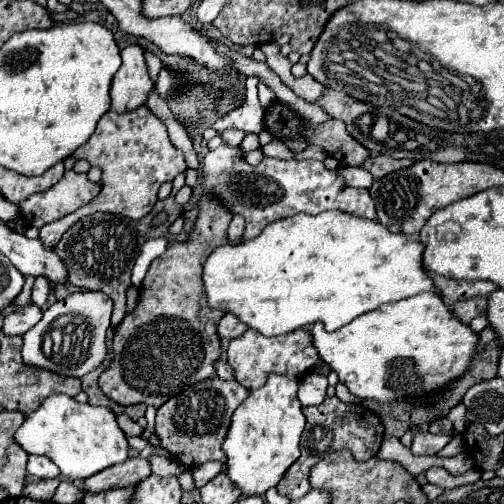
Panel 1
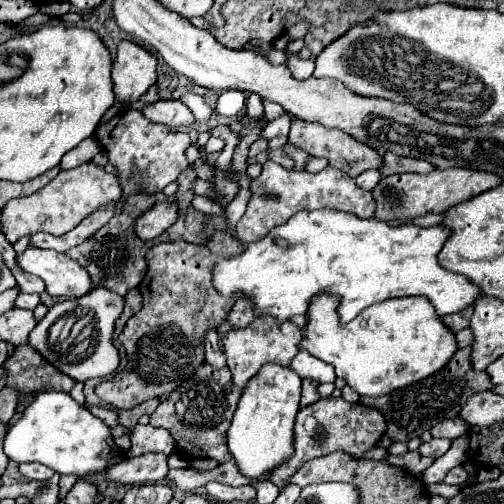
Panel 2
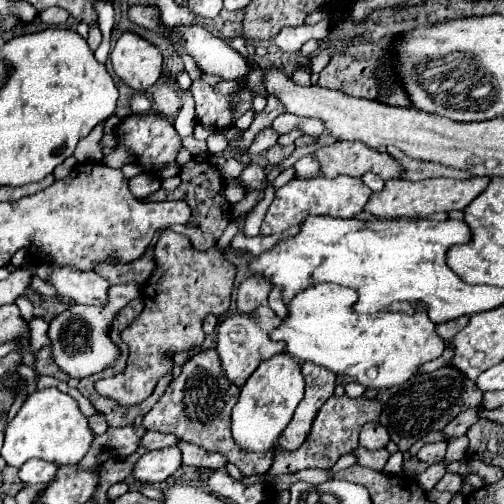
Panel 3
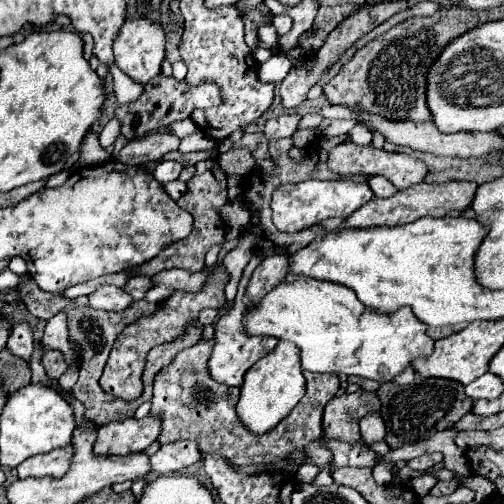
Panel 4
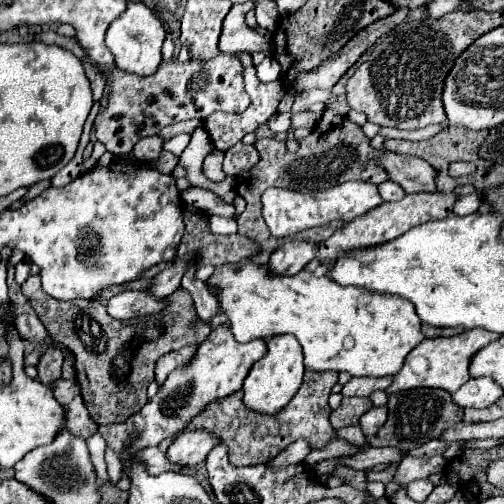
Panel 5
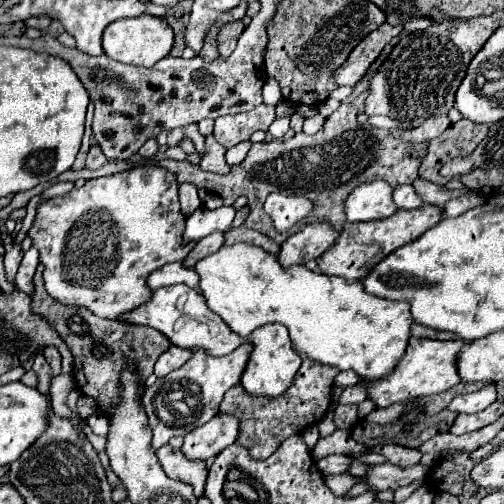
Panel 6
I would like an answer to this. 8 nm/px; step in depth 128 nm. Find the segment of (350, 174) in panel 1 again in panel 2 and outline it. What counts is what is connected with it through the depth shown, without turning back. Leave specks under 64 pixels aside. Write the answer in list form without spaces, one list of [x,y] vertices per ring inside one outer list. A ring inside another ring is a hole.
[[[366,170],[366,172],[362,172],[360,176],[356,176],[356,184],[360,186],[360,188],[364,188],[364,190],[372,190],[378,182],[380,182],[380,172],[378,170]]]

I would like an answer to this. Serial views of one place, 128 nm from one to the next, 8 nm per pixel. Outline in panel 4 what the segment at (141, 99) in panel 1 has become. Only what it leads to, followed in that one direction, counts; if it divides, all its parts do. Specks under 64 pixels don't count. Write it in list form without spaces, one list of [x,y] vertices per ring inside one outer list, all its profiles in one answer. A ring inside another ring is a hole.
[[[138,18],[138,20],[126,20],[122,24],[116,40],[114,40],[114,58],[116,66],[128,74],[132,80],[144,84],[152,80],[160,72],[160,62],[164,60],[164,44],[166,44],[166,34],[162,24],[150,20],[150,18]],[[94,132],[86,134],[78,164],[80,164],[80,166],[98,166],[98,164],[106,164],[110,158],[112,158],[112,156],[98,144],[98,136],[96,136]]]

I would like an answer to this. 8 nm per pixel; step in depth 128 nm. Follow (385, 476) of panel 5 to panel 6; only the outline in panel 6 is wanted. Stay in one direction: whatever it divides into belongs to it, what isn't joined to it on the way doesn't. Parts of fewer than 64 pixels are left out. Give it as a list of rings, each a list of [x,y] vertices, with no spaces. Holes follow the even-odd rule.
[[[348,473],[328,475],[324,477],[325,484],[337,496],[345,495],[354,484],[362,482],[362,478],[353,477]]]

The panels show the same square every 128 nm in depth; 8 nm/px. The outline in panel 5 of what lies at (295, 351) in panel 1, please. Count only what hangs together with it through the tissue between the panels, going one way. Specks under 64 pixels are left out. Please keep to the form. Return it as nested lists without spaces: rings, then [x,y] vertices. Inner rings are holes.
[[[222,324],[210,332],[210,336],[198,346],[196,356],[192,356],[192,360],[188,364],[184,364],[184,368],[176,368],[176,372],[172,372],[166,378],[166,382],[158,388],[156,396],[152,396],[140,412],[132,414],[122,424],[100,426],[98,432],[104,436],[106,444],[110,444],[114,448],[114,452],[118,452],[118,454],[124,448],[124,440],[128,436],[132,436],[132,432],[136,432],[138,438],[130,452],[138,452],[148,446],[158,446],[164,438],[174,438],[176,434],[180,434],[190,424],[192,416],[202,412],[202,408],[206,408],[214,400],[226,398],[226,396],[234,394],[236,390],[240,390],[250,368],[264,354],[266,354],[264,340],[252,340],[252,342],[240,344],[234,340],[230,326]]]

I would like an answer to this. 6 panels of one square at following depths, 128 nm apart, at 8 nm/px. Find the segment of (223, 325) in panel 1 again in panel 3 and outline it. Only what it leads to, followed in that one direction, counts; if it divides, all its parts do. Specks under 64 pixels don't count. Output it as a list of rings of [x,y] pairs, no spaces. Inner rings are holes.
[[[250,276],[238,288],[236,306],[240,308],[240,312],[252,312],[262,304],[262,300],[268,298],[270,290],[272,290],[270,280],[264,280],[264,276]]]

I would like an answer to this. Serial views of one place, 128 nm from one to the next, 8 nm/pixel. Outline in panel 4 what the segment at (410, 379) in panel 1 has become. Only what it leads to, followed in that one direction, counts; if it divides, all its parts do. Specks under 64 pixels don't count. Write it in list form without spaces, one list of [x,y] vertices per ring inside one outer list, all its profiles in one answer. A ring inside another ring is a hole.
[[[296,278],[294,282],[282,282],[272,288],[258,304],[248,304],[248,314],[244,316],[244,330],[254,336],[274,336],[278,340],[294,342],[302,352],[302,368],[310,372],[334,372],[346,376],[362,376],[376,382],[390,382],[398,376],[416,356],[428,356],[434,350],[434,340],[426,336],[426,324],[416,320],[410,308],[398,308],[392,314],[382,314],[366,308],[356,294],[342,286],[324,280],[312,278]],[[342,358],[354,358],[352,366],[338,364]]]

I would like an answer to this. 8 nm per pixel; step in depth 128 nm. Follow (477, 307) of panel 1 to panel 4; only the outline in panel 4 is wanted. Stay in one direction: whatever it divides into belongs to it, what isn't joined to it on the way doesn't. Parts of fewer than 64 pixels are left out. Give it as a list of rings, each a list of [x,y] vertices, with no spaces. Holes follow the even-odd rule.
[[[456,324],[456,326],[444,326],[444,328],[432,328],[432,326],[428,326],[428,328],[426,328],[426,332],[428,332],[428,336],[430,336],[430,338],[440,340],[440,338],[446,338],[446,336],[450,336],[450,334],[460,332],[462,328],[464,328],[464,324]]]

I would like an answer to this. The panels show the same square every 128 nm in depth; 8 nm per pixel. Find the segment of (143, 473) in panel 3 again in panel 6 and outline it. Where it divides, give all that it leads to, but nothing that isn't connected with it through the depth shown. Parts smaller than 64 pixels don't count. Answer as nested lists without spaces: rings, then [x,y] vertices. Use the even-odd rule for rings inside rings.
[[[216,414],[204,426],[192,430],[184,438],[182,452],[190,460],[210,460],[226,446],[234,444],[240,434],[240,422],[232,414]]]

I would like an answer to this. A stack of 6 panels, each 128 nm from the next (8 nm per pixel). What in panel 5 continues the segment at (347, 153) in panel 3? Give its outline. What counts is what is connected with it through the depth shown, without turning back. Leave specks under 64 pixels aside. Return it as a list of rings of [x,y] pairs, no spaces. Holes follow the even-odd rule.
[[[386,152],[384,156],[378,158],[378,164],[386,168],[390,178],[400,184],[408,194],[418,194],[418,192],[436,192],[434,184],[434,168],[414,156],[400,156]]]

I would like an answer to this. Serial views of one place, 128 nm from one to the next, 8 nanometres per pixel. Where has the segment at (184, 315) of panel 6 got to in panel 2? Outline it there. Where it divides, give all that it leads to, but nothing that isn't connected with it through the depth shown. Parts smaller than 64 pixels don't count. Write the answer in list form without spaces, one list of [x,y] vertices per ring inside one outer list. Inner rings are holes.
[[[28,246],[26,252],[18,254],[18,264],[24,272],[40,276],[50,296],[80,298],[94,288],[88,272],[60,252]]]

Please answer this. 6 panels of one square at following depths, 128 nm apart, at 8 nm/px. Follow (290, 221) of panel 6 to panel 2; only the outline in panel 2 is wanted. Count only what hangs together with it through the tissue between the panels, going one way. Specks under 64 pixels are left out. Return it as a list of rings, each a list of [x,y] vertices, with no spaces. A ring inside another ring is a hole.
[[[266,162],[264,170],[250,184],[252,198],[248,202],[248,210],[236,226],[237,237],[243,244],[262,240],[272,228],[284,224],[292,214],[300,210],[318,210],[332,208],[342,212],[352,212],[358,218],[370,218],[374,214],[374,198],[370,192],[356,186],[356,180],[346,176],[336,168],[324,168],[318,174],[310,174],[304,170],[286,170],[276,162]]]

